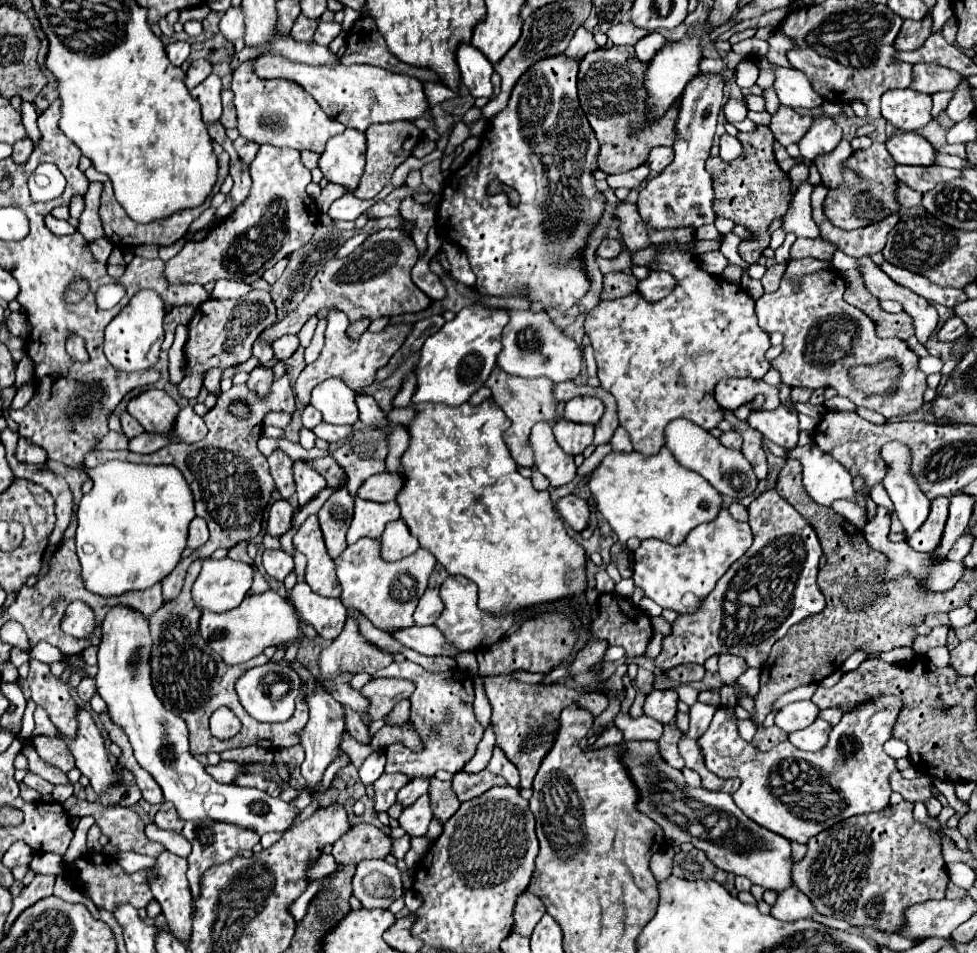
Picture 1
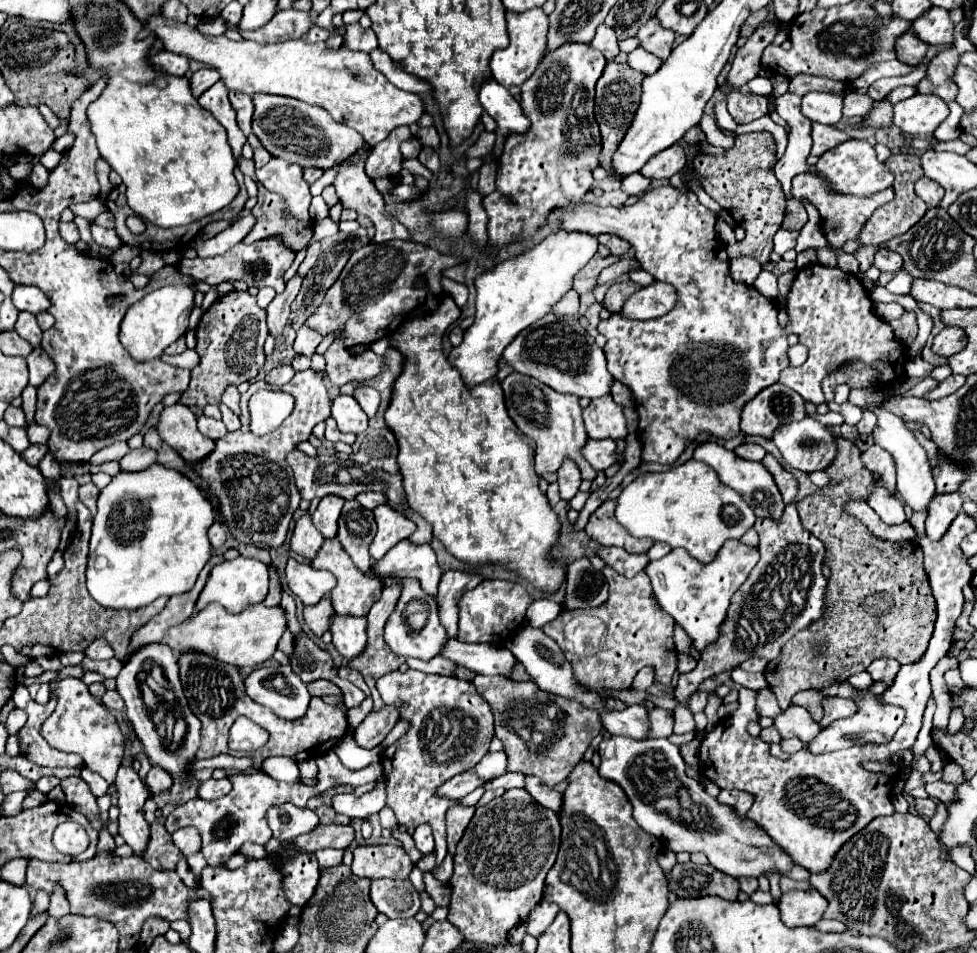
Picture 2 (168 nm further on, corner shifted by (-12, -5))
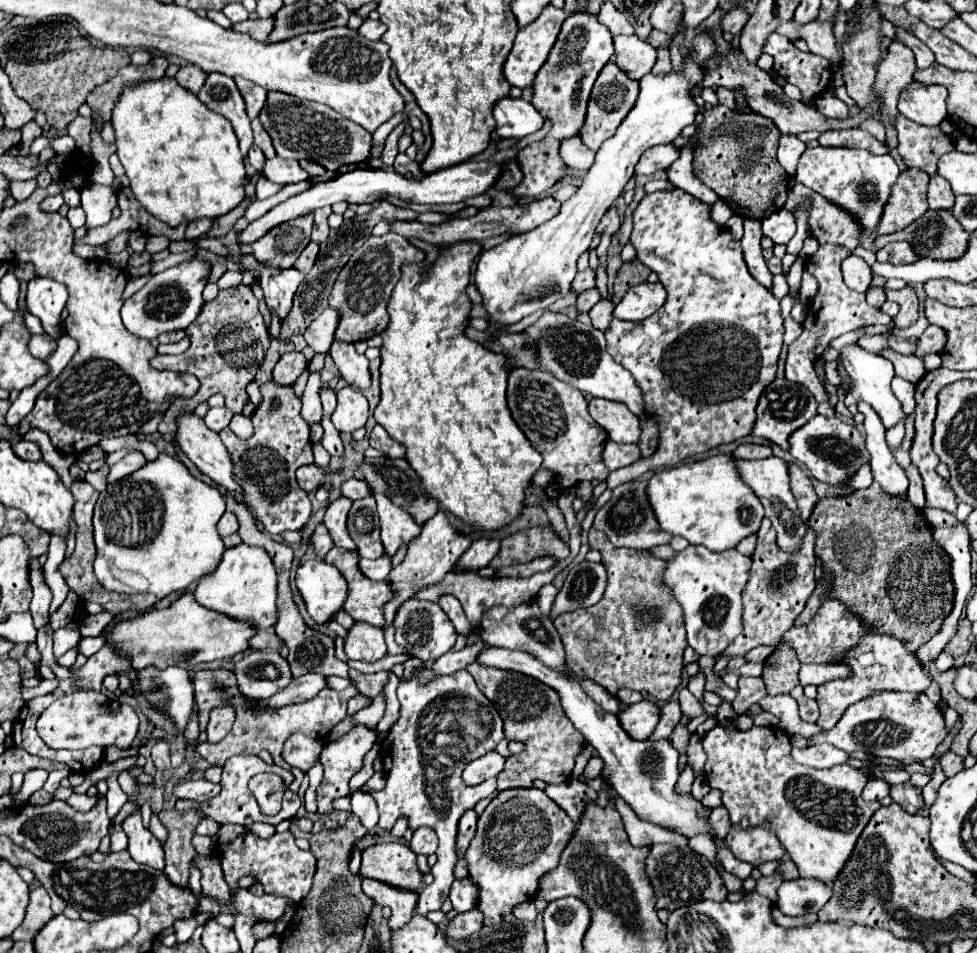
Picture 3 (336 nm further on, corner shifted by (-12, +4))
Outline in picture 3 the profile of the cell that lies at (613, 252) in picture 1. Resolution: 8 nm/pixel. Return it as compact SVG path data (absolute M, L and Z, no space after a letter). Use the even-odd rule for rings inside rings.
M610 207L598 223L598 233L606 231L606 233L614 235L618 231L618 227L620 227L620 219L618 219L618 213L616 213L616 207Z

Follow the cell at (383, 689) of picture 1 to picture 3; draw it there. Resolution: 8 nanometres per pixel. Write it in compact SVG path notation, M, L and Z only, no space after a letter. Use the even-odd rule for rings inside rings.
M356 725L350 733L342 735L340 739L336 741L330 741L324 749L322 749L322 755L320 755L320 761L324 765L324 779L320 783L320 787L316 789L316 799L318 799L318 813L320 815L328 815L332 811L332 801L338 799L338 797L346 797L350 795L350 789L348 789L348 781L354 773L358 773L362 767L364 767L364 755L372 749L376 741L376 733L366 729L364 725Z

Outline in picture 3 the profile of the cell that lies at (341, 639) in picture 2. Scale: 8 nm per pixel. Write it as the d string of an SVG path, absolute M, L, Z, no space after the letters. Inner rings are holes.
M354 623L354 627L348 631L344 649L350 659L368 661L368 663L374 663L388 655L384 631L372 625L360 625L360 623Z

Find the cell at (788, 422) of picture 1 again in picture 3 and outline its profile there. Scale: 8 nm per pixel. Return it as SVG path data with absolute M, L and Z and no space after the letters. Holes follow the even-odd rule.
M816 415L802 429L792 433L788 441L790 441L790 455L796 461L804 463L818 481L828 483L832 487L848 487L854 473L864 463L870 463L870 453L866 449L864 435L854 425L844 423L840 417Z

